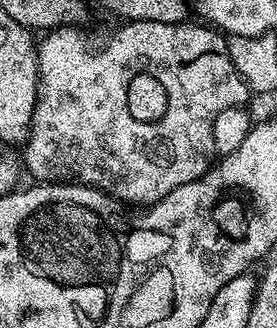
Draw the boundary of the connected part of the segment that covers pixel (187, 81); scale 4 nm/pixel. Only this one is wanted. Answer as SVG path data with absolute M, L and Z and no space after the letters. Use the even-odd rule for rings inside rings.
M132 20L130 22L120 23L119 29L108 38L107 44L103 44L100 48L83 48L87 44L85 37L79 33L80 29L75 26L64 26L61 28L50 29L46 33L47 36L44 40L40 39L37 44L37 51L39 53L39 96L35 99L35 116L31 120L31 130L29 137L25 142L25 147L27 147L27 168L36 177L34 178L39 182L71 182L75 181L81 184L87 185L89 188L99 188L103 192L109 192L116 200L122 200L124 205L131 206L131 204L144 204L144 206L150 206L152 204L158 203L159 200L165 198L173 190L177 190L177 186L185 186L189 182L194 180L199 180L208 168L212 167L213 159L216 155L215 143L213 142L213 122L217 118L217 114L221 114L221 110L229 110L230 108L238 108L240 106L246 105L248 102L247 96L249 97L249 89L247 83L241 78L241 74L235 68L233 62L231 61L230 54L228 52L228 41L224 39L222 35L214 27L204 26L202 23L194 22L184 22L181 24L166 24L165 22L149 22L148 20ZM155 92L159 96L163 96L159 100L159 104L155 104Z

